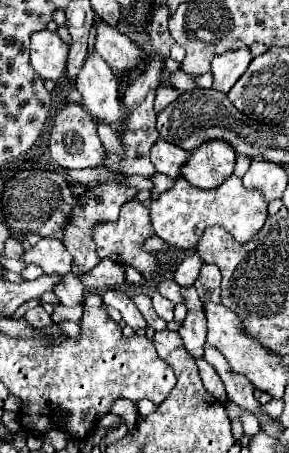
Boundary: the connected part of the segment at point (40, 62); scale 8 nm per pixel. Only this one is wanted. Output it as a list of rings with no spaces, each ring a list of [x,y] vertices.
[[[47,29],[31,35],[31,65],[43,79],[57,81],[65,73],[69,45]]]

